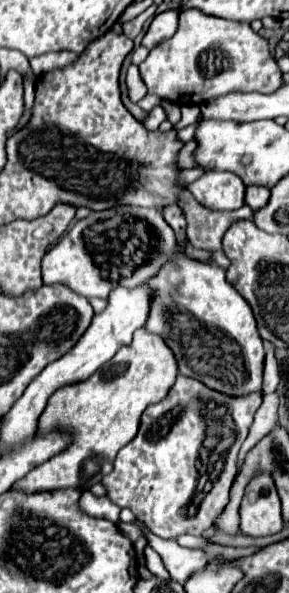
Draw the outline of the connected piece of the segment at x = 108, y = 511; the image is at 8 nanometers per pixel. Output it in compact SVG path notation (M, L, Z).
M84 490L80 506L82 506L82 510L86 510L86 514L90 514L94 518L106 518L116 524L120 522L120 506L110 502L106 496L96 498L90 490Z

